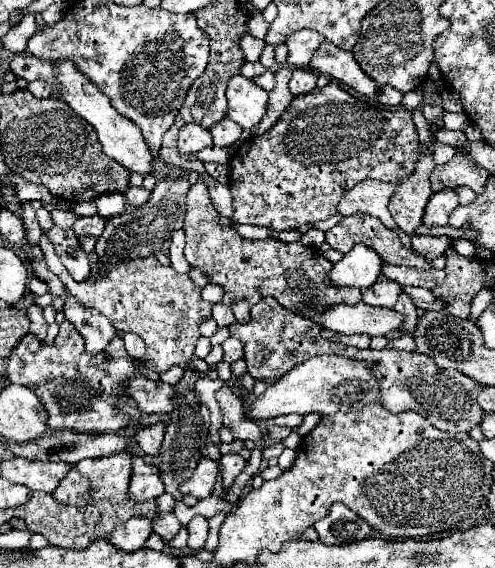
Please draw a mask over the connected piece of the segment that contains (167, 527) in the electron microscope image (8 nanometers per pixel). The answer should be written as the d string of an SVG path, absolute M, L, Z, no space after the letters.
M162 493L160 499L156 499L156 505L158 505L158 515L154 517L154 533L162 537L164 543L170 543L178 531L180 531L180 521L174 517L172 513L172 507L174 507L174 497L168 495L168 493Z

